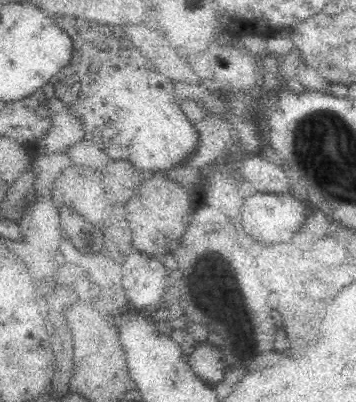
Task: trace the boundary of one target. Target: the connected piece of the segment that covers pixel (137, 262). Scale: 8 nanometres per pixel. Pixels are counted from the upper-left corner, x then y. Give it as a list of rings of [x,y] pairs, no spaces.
[[[127,249],[122,260],[123,287],[125,295],[128,299],[128,304],[132,308],[148,308],[154,306],[160,308],[164,293],[167,291],[172,278],[167,274],[167,269],[163,266],[161,258],[149,258],[140,251],[130,251]]]

